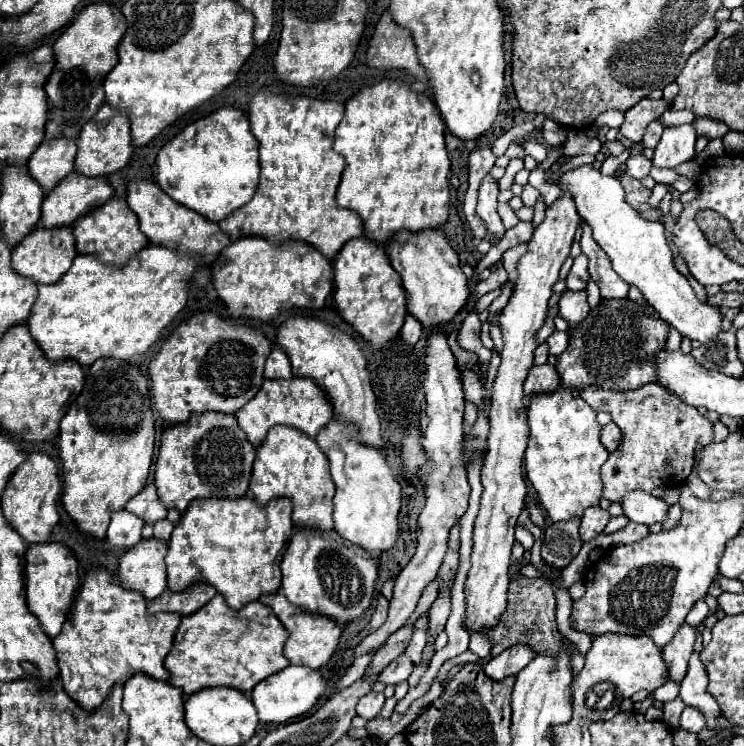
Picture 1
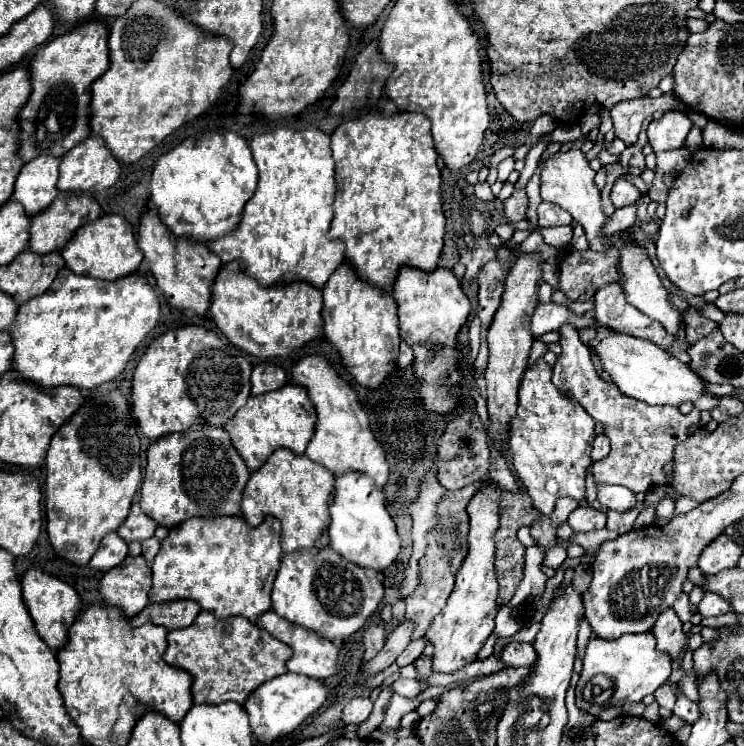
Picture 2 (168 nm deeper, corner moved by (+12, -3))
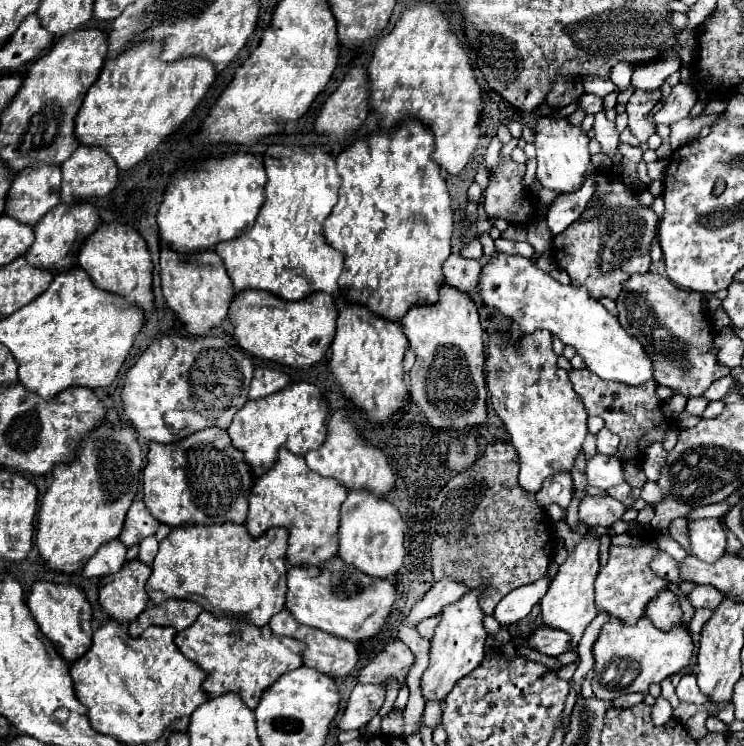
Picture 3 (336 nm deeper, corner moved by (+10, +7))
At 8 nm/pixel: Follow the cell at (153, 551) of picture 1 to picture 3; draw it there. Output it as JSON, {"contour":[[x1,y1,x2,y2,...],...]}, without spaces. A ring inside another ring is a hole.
{"contour":[[128,560,124,566,100,580,100,606,118,622,134,620,148,606,146,582,152,568,144,562]]}

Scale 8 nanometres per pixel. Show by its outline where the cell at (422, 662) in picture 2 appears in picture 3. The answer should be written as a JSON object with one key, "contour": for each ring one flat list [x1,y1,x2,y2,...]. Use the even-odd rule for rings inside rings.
{"contour":[[426,700,426,706,424,706,424,720,430,728,434,728,438,724,442,716,442,706,438,700]]}

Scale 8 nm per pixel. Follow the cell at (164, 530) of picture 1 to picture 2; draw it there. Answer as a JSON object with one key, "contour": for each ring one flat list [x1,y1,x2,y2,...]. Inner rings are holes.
{"contour":[[148,538,148,540,144,540,142,542,142,548,144,548,144,558,152,564,152,560,154,560,154,556,158,554,158,550,160,550,160,540,158,538]]}

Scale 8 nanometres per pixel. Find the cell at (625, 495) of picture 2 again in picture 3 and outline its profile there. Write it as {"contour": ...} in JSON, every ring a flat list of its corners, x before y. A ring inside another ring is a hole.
{"contour":[[596,454,592,460,588,460,586,476,588,476,588,484,600,490,608,490,624,482,624,470,618,458,604,454]]}

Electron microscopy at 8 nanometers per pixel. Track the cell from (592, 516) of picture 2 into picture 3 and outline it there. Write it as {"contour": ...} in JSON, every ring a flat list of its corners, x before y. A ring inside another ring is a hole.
{"contour":[[584,496,580,502,580,520,586,526,604,526,610,528,616,520,622,518,624,506,610,496]]}

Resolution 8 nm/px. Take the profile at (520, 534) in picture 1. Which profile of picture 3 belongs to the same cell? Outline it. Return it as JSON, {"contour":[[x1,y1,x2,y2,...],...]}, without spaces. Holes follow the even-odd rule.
{"contour":[[586,534,586,538,574,548,574,552,558,566,556,576,552,578,552,584,546,592,546,596,540,600,542,606,542,620,546,626,562,630,570,636,572,648,578,646,586,626,596,618,598,610,594,606,594,578,598,574,598,536]]}

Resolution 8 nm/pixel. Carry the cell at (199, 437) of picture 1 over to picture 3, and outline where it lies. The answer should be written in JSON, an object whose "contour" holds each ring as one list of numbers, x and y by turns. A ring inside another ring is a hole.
{"contour":[[208,426,174,444,150,444,148,464,142,472,142,492,146,508,162,524,172,528,184,524,244,524,250,490,250,466,232,446,224,428]]}

